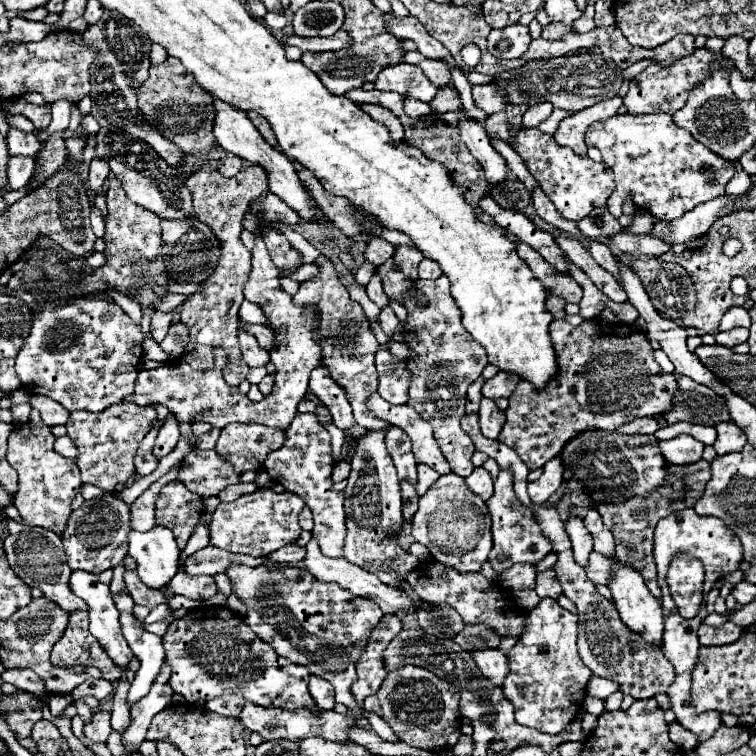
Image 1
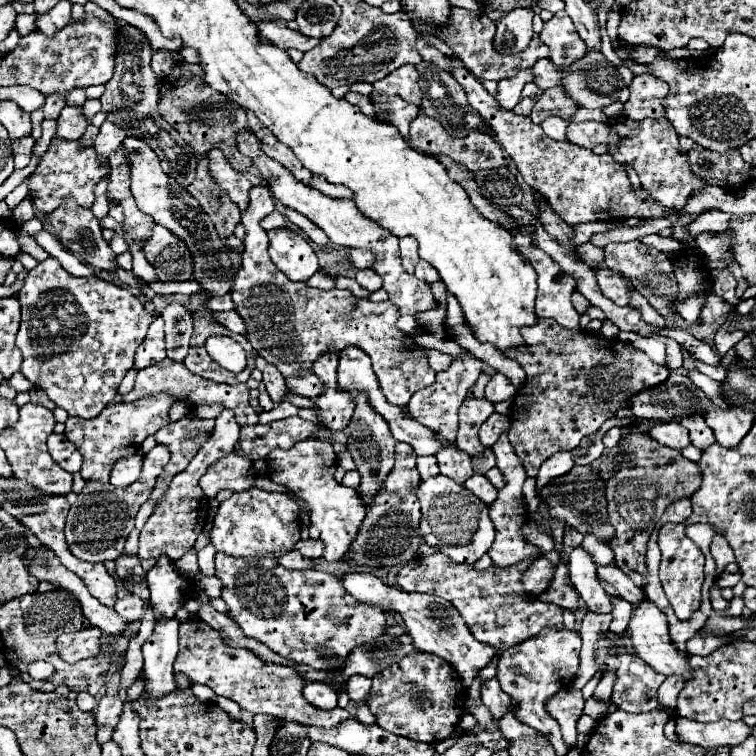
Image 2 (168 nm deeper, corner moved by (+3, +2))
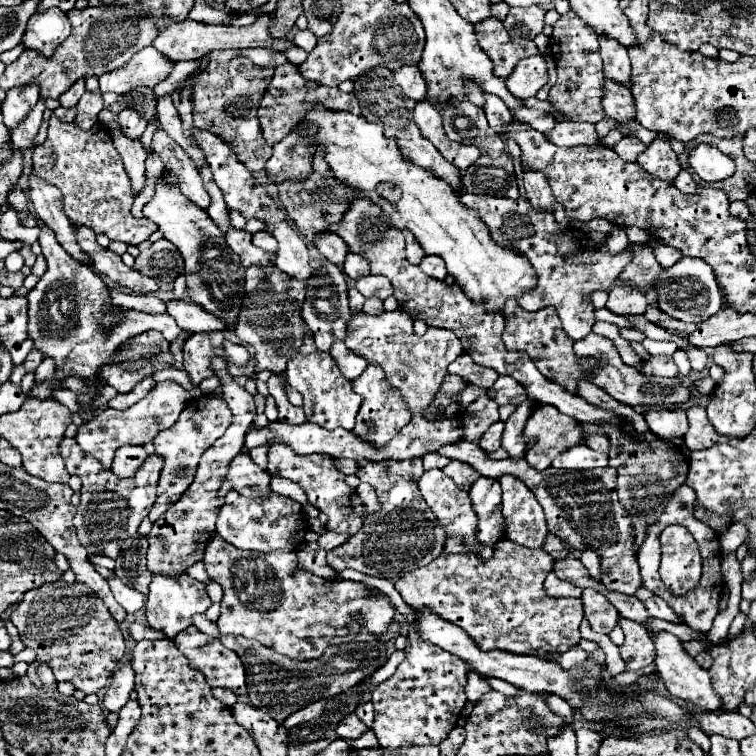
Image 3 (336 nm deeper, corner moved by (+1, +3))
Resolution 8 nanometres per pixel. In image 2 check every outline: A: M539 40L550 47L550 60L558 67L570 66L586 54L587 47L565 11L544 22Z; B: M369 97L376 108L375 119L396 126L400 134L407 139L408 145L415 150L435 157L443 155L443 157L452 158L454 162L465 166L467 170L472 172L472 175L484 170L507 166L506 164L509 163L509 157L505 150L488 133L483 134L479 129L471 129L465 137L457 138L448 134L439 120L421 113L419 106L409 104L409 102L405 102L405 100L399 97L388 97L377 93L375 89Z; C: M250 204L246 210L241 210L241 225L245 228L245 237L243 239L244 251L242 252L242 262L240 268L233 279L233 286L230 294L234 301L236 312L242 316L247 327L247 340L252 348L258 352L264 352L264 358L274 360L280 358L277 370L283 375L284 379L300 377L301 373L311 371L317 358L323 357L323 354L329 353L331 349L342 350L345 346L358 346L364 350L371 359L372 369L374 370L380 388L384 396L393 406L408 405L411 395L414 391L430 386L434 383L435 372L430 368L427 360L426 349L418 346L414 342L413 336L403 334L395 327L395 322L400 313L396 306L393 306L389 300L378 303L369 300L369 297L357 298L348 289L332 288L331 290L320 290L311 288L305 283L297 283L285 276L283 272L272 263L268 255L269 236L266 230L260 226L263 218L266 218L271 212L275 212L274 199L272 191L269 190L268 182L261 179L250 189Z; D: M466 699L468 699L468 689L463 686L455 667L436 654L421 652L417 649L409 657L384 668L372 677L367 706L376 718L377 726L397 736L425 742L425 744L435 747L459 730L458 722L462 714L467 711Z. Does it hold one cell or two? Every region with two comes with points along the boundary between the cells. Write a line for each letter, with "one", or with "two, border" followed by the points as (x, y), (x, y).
A: one
B: two, border (421, 113), (408, 125), (407, 139)
C: one
D: one

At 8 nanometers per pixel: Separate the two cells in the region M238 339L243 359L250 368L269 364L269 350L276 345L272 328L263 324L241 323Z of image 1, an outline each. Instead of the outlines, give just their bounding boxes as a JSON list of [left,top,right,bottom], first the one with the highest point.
[[241,322,276,350],[238,326,269,368]]

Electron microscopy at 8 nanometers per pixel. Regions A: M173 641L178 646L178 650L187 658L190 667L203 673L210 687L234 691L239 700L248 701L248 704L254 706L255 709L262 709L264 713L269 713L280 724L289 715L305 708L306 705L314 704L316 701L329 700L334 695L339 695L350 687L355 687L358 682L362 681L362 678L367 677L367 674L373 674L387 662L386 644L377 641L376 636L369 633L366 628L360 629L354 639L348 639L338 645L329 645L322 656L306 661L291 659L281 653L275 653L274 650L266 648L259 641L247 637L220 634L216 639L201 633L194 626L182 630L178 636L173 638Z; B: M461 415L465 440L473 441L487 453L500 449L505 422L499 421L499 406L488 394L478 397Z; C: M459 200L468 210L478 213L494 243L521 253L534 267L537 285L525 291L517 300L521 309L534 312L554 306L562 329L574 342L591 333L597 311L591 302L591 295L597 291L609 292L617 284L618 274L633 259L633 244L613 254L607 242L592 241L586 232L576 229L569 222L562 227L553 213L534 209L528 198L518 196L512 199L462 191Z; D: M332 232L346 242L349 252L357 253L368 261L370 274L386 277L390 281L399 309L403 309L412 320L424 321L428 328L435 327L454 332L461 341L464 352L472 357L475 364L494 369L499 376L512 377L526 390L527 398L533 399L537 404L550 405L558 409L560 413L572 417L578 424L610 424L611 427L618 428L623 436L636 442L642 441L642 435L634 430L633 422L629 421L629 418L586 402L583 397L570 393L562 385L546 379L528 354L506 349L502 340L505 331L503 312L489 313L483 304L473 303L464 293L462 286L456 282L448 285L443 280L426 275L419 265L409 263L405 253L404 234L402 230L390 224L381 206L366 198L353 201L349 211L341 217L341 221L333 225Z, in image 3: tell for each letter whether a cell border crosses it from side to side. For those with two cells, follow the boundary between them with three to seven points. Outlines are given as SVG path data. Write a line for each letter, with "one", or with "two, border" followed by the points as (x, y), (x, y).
A: two, border (219, 638), (241, 661), (245, 672), (247, 700)
B: two, border (498, 421), (494, 422), (481, 435), (478, 443)
C: one
D: one

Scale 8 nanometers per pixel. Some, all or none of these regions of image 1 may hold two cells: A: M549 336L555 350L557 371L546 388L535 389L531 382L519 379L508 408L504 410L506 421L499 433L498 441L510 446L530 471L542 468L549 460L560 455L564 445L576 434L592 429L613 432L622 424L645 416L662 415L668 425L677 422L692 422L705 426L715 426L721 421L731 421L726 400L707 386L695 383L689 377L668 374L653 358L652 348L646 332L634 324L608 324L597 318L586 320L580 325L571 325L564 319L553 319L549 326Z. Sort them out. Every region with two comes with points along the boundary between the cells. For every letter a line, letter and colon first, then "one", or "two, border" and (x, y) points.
A: two, border (677, 376), (677, 390), (671, 399), (670, 408), (662, 415)

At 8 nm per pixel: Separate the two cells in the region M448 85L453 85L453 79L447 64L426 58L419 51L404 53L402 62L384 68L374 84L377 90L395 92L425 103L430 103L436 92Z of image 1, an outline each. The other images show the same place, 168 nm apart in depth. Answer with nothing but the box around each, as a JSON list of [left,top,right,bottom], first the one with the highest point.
[[402,51,453,88],[374,62,437,103]]

